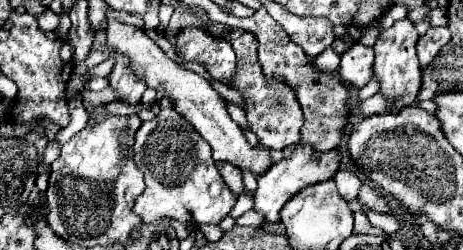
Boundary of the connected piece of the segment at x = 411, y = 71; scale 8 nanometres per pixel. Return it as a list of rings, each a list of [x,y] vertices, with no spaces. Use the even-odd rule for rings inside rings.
[[[398,20],[394,22],[392,28],[382,30],[378,34],[378,40],[374,44],[374,52],[376,52],[376,62],[374,62],[374,76],[380,78],[380,94],[384,94],[386,98],[390,98],[394,102],[394,112],[402,110],[404,106],[412,104],[416,100],[416,94],[420,90],[422,84],[422,70],[418,64],[418,56],[416,56],[416,40],[418,32],[414,28],[414,24],[410,24],[410,20]]]

